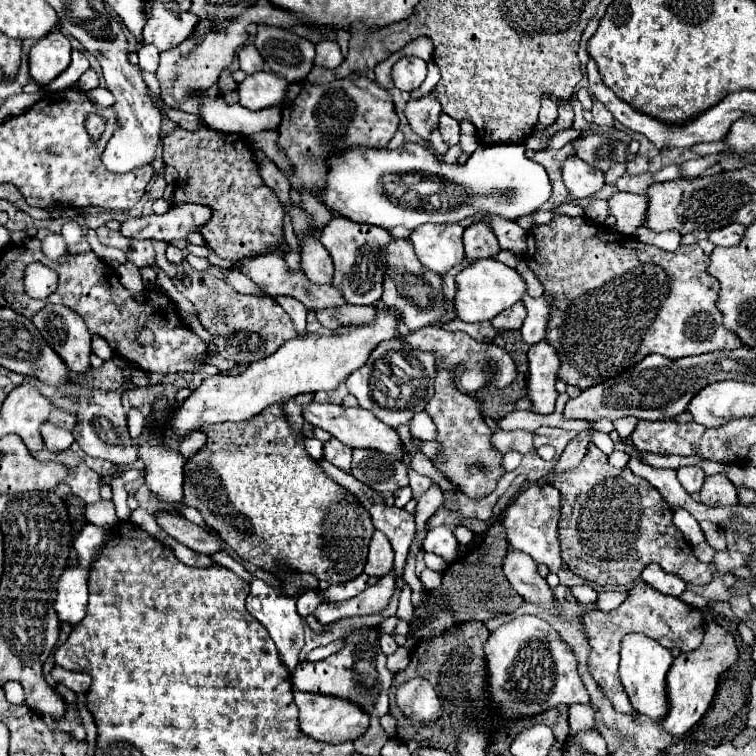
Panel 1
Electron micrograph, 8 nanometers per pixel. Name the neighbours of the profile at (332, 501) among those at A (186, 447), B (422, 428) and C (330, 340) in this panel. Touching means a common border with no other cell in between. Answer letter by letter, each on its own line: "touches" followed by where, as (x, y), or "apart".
A: touches (202, 446)
B: apart
C: touches (225, 421)

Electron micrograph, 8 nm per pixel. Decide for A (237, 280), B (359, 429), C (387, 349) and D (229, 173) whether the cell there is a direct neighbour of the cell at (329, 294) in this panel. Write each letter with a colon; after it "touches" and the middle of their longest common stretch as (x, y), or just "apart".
A: touches (250, 279)
B: apart
C: apart
D: touches (266, 252)

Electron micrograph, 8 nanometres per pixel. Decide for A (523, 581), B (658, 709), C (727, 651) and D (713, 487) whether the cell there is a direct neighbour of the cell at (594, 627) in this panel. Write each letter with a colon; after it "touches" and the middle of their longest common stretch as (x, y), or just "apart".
A: apart
B: touches (619, 661)
C: touches (701, 641)
D: apart

